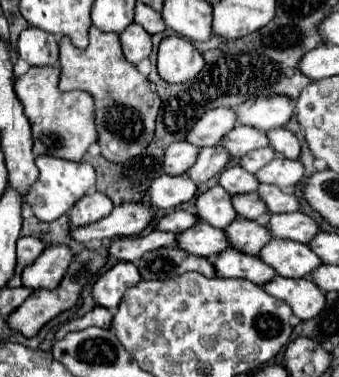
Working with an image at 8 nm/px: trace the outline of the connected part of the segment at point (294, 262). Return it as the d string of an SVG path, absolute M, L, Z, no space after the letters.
M272 238L260 250L258 258L284 278L304 278L310 274L310 270L314 270L314 266L322 264L322 260L308 248L308 244L280 238Z

